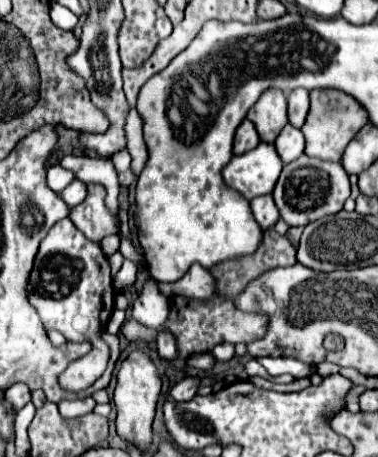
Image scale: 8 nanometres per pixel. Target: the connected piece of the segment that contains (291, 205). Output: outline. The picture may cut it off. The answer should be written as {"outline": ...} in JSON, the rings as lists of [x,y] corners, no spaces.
{"outline":[[[303,155],[283,167],[271,195],[281,213],[281,219],[287,225],[307,225],[319,217],[335,215],[343,209],[343,203],[349,197],[349,175],[345,173],[341,163],[329,163]]]}

